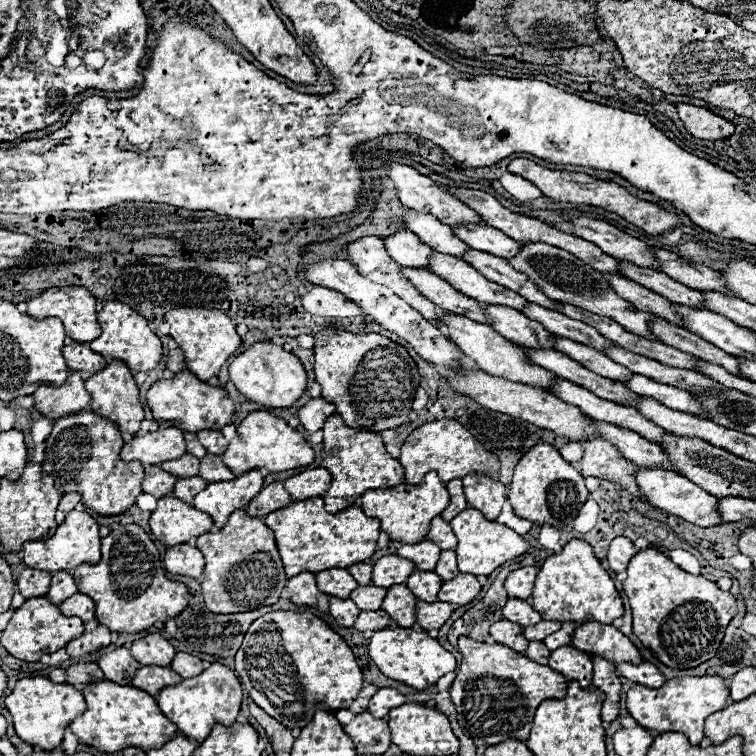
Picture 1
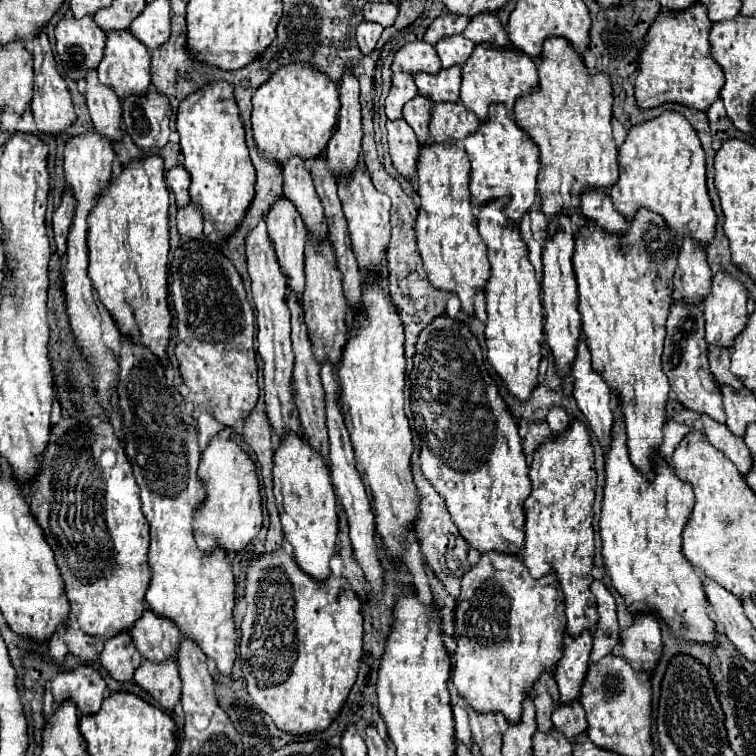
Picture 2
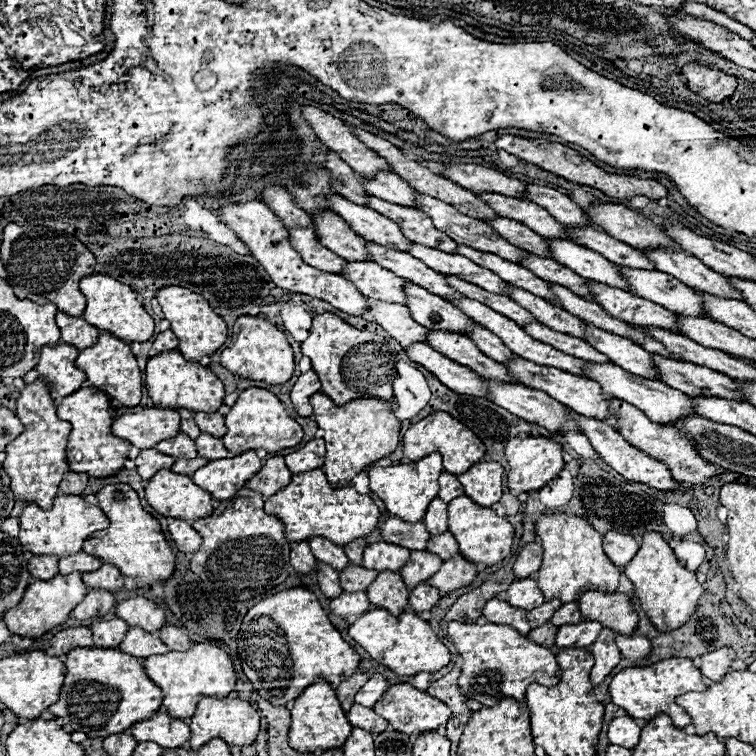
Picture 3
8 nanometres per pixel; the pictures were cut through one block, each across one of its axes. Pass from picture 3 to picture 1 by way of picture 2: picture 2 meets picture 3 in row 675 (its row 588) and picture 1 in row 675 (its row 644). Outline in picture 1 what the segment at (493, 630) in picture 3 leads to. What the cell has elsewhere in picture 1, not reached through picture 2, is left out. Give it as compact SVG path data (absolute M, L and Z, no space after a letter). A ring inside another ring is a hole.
M460 636L458 646L462 662L450 686L450 700L458 712L464 734L474 742L484 746L494 746L504 740L526 742L538 704L552 698L562 700L566 696L566 678L550 666L536 664L502 644L490 646L466 636Z

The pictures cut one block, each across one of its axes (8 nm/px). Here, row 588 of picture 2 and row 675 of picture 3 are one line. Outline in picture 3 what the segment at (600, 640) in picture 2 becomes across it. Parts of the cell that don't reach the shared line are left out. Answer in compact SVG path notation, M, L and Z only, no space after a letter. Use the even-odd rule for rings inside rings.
M604 628L600 632L600 636L598 636L598 640L590 646L590 652L592 652L594 660L596 660L596 664L594 664L592 672L590 672L590 680L592 680L594 686L600 686L606 680L606 676L610 676L612 670L622 660L622 654L618 652L618 648L614 644L614 632Z

